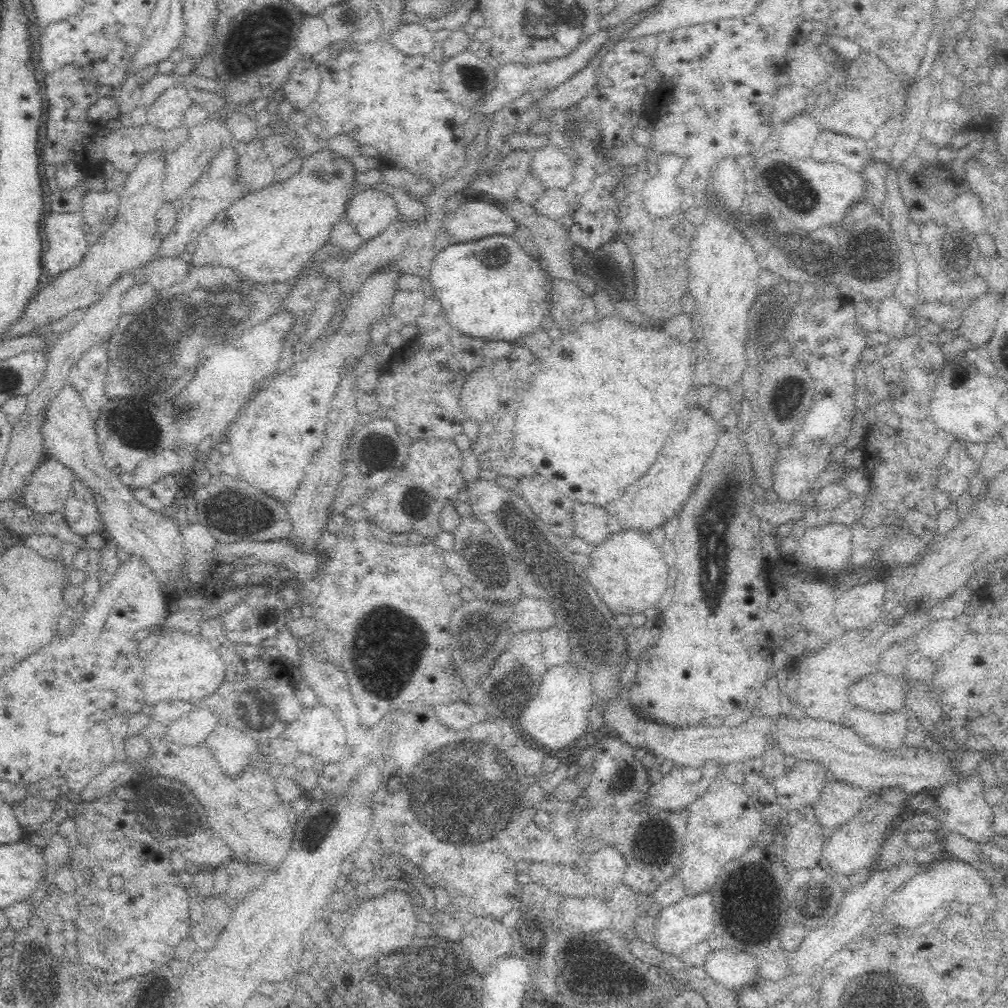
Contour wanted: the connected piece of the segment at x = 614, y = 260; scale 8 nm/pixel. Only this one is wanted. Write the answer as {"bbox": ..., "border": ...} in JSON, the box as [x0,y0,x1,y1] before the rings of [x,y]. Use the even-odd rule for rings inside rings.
{"bbox":[571,239,634,299],"border":[[[615,239],[601,246],[597,251],[586,252],[574,246],[571,257],[578,278],[588,274],[598,287],[606,289],[617,299],[634,298],[634,271],[631,266],[632,255],[626,250],[622,240]]]}

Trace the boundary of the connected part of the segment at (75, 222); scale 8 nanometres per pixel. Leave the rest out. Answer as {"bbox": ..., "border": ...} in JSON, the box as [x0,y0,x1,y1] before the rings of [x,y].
{"bbox":[41,212,88,279],"border":[[[47,212],[41,226],[44,242],[41,267],[46,268],[46,279],[76,268],[88,252],[88,242],[82,232],[82,214]]]}

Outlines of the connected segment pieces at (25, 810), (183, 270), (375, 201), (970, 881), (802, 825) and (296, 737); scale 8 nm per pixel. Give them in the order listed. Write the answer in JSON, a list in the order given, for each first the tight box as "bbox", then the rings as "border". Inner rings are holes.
[{"bbox":[14,795,60,832],"border":[[[28,795],[22,804],[14,804],[14,814],[24,830],[39,832],[48,821],[51,822],[54,810],[58,808],[60,805],[55,800]]]},{"bbox":[144,256,189,288],"border":[[[182,256],[178,258],[156,258],[150,260],[144,268],[144,276],[146,282],[152,284],[154,288],[170,288],[178,282],[182,282],[188,274],[189,266],[182,260]]]},{"bbox":[342,190,398,242],"border":[[[366,190],[352,198],[342,221],[350,223],[362,242],[366,242],[385,231],[398,216],[396,203],[390,195]]]},{"bbox":[884,859,991,928],"border":[[[957,859],[934,862],[927,872],[912,876],[904,886],[888,896],[884,904],[886,918],[889,923],[894,922],[898,926],[914,928],[914,926],[920,926],[922,922],[926,922],[928,916],[934,914],[938,908],[946,908],[954,900],[978,904],[984,898],[988,898],[988,894],[990,894],[991,884],[984,878],[984,874],[988,874],[988,872]]]},{"bbox":[784,819,822,873],"border":[[[798,819],[784,837],[784,865],[790,873],[810,869],[810,866],[820,862],[820,850],[822,850],[822,838],[818,836],[814,824],[808,820]]]},{"bbox":[283,704,345,763],"border":[[[318,704],[305,709],[298,720],[287,724],[283,737],[293,740],[308,754],[325,763],[336,763],[344,754],[345,728],[338,715],[327,706]]]}]

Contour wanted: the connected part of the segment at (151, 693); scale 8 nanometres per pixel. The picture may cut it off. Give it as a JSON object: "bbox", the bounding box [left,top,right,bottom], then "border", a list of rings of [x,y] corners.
{"bbox":[144,629,224,704],"border":[[[179,629],[158,632],[158,646],[146,658],[144,672],[144,692],[148,704],[158,704],[162,700],[186,700],[198,702],[216,692],[224,680],[224,664],[212,644],[194,633],[183,633]]]}

